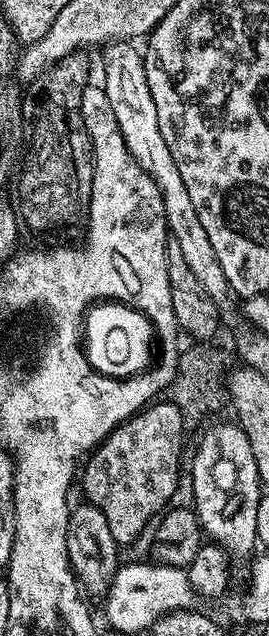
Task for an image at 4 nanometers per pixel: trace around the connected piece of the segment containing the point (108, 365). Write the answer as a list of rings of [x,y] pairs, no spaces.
[[[104,301],[92,305],[83,321],[83,351],[93,368],[105,376],[124,379],[143,372],[152,361],[155,326],[142,312],[121,301]]]

